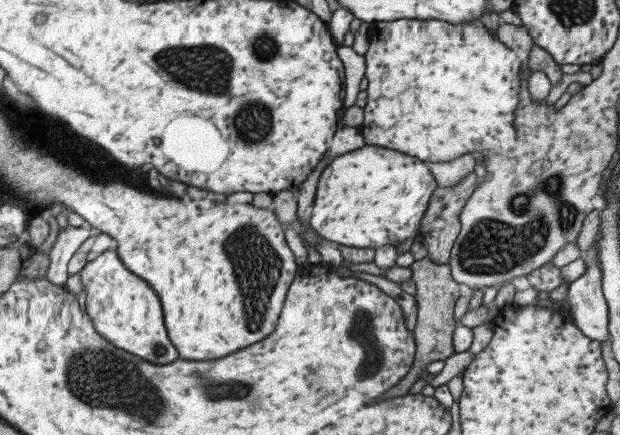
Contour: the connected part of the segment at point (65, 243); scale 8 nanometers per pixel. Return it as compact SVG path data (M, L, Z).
M68 224L67 227L60 229L55 243L47 252L50 264L46 278L51 283L57 286L67 284L67 263L82 243L85 243L93 234L94 230L87 225L73 227Z

